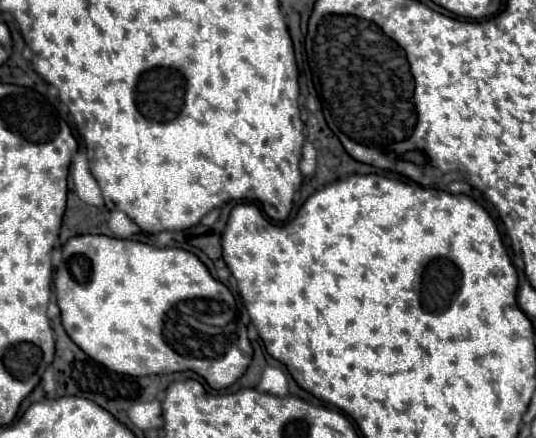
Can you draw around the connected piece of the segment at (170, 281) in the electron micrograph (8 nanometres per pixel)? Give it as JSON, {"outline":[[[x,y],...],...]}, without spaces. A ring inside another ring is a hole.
{"outline":[[[92,234],[74,236],[62,248],[62,264],[56,268],[56,274],[54,274],[54,290],[56,290],[56,302],[60,308],[60,318],[62,318],[62,326],[66,334],[84,354],[104,364],[112,372],[126,374],[126,376],[150,376],[150,374],[172,374],[172,372],[192,370],[198,376],[202,376],[210,388],[220,390],[220,388],[234,384],[244,374],[244,370],[248,368],[252,360],[252,346],[246,336],[246,326],[236,316],[234,296],[228,292],[228,288],[222,282],[216,282],[210,276],[208,268],[192,252],[186,252],[180,248],[154,248],[142,242],[118,240],[118,238],[108,238],[108,236],[92,236]]]}

